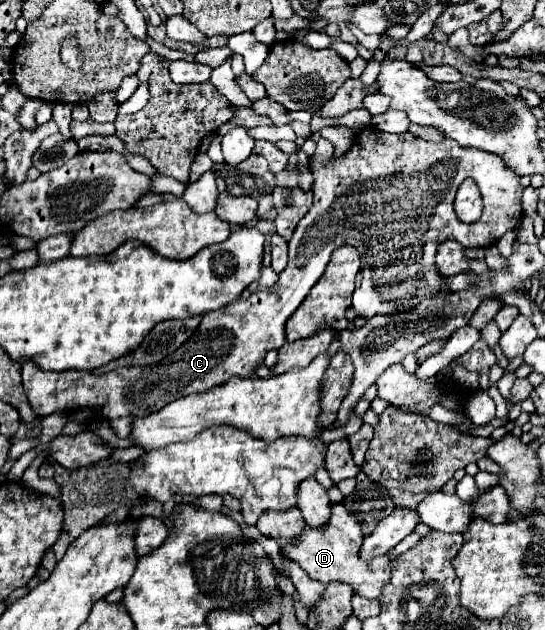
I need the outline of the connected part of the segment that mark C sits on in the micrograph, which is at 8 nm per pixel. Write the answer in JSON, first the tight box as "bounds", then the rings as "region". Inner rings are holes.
{"bounds":[23,127,523,439],"region":[[[365,127],[365,131],[357,135],[353,147],[341,157],[333,157],[331,143],[327,139],[319,139],[317,153],[315,157],[311,157],[309,167],[315,177],[315,201],[311,211],[299,221],[293,239],[289,241],[289,265],[279,275],[279,281],[273,285],[273,289],[253,293],[249,299],[237,299],[235,303],[215,313],[207,313],[201,319],[197,333],[193,333],[193,337],[171,355],[171,363],[163,363],[157,367],[119,367],[105,375],[95,375],[91,371],[55,373],[43,371],[31,361],[25,363],[23,387],[33,411],[39,417],[47,417],[57,411],[67,413],[79,409],[99,409],[101,417],[109,421],[115,435],[125,439],[131,433],[133,417],[145,417],[165,407],[169,401],[175,401],[177,397],[209,391],[213,389],[213,385],[223,385],[231,377],[253,377],[255,365],[265,359],[265,353],[269,349],[279,349],[285,343],[285,323],[303,303],[317,279],[323,275],[333,253],[333,243],[351,243],[361,253],[361,271],[353,293],[353,309],[357,311],[357,315],[371,319],[373,315],[395,315],[401,311],[409,311],[421,299],[445,295],[445,291],[437,291],[437,287],[443,283],[443,277],[435,269],[435,251],[443,241],[453,239],[465,247],[487,247],[499,241],[507,231],[515,229],[523,217],[523,187],[519,183],[519,177],[511,169],[505,169],[503,159],[499,155],[477,149],[461,149],[453,139],[431,143],[411,135],[409,131],[401,135],[391,135],[381,133],[373,127]],[[469,177],[477,183],[483,199],[483,213],[475,223],[459,221],[453,209],[455,193],[459,185]]]}

